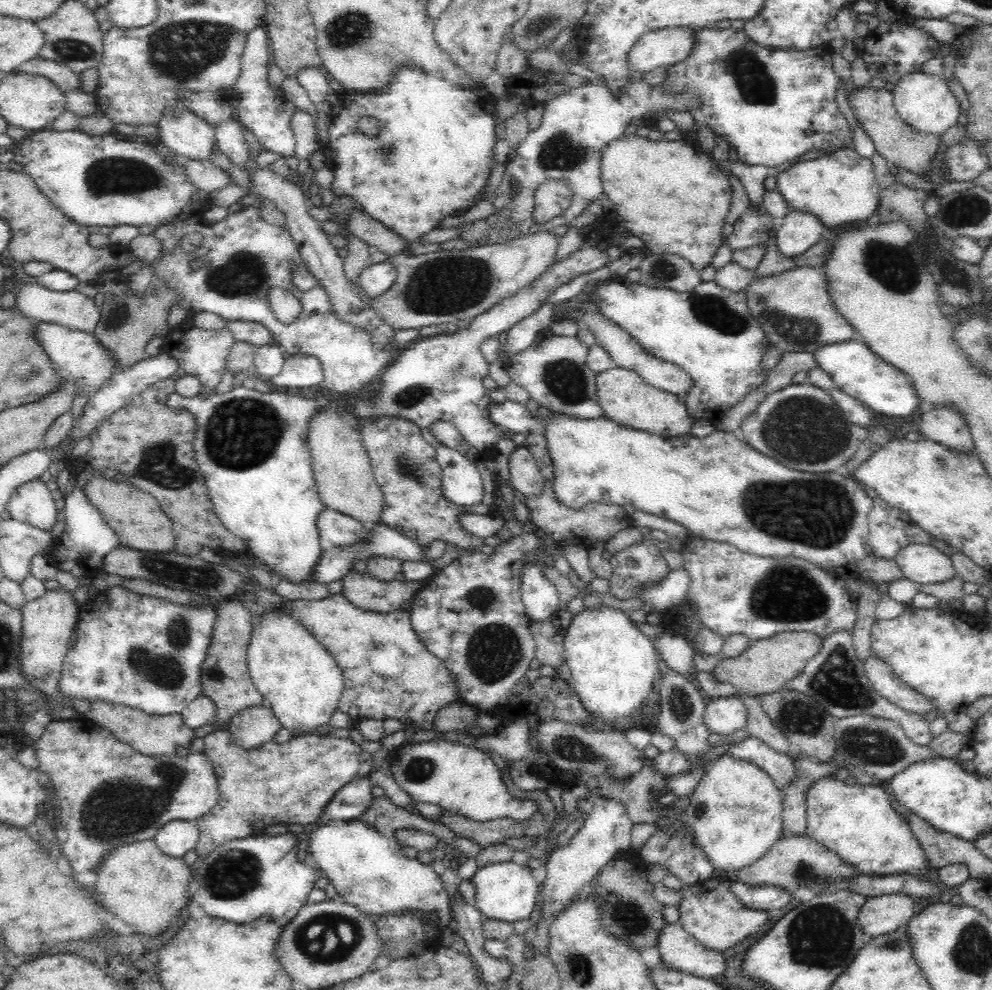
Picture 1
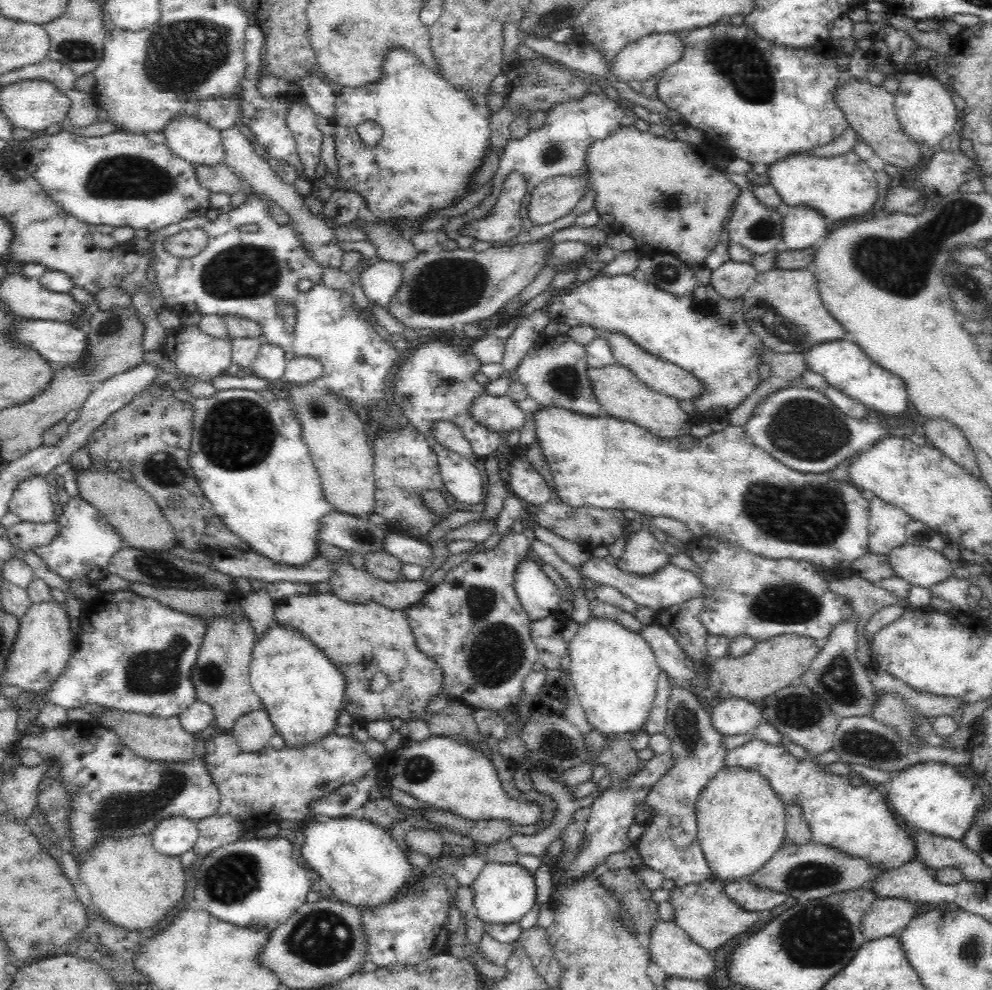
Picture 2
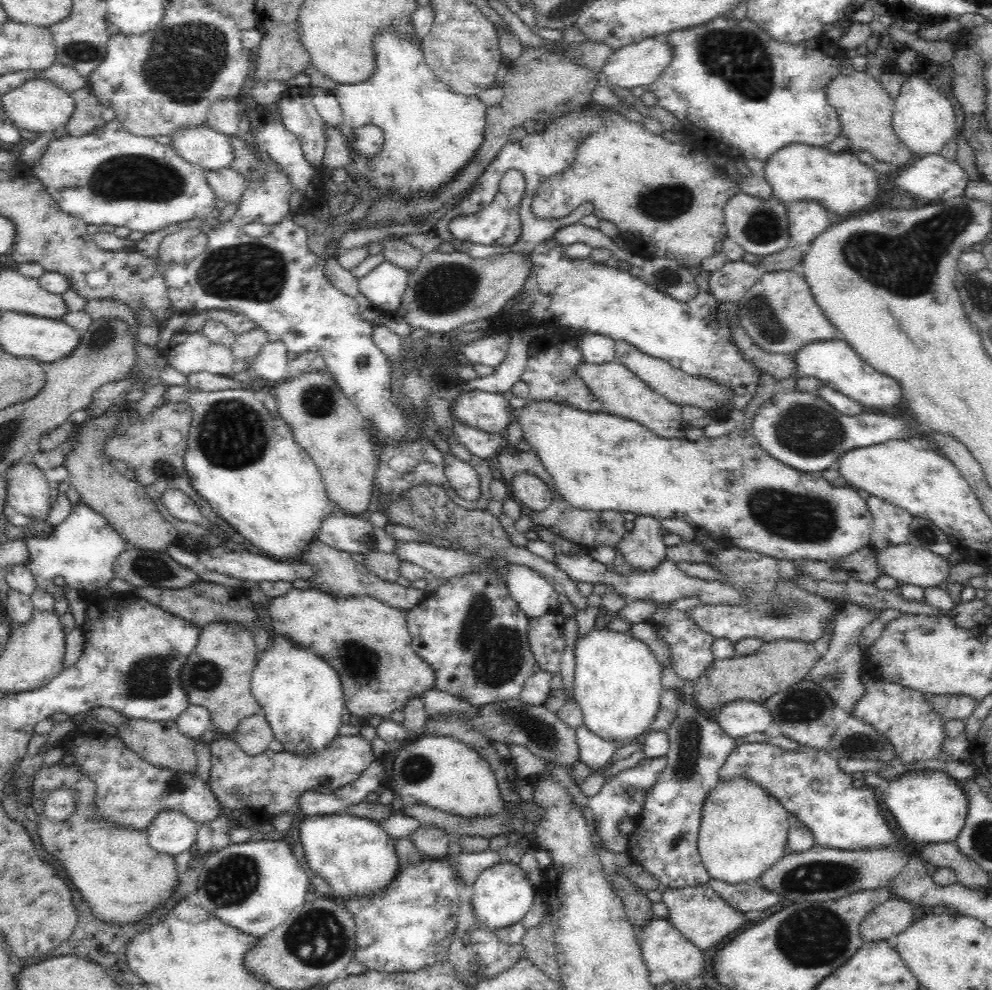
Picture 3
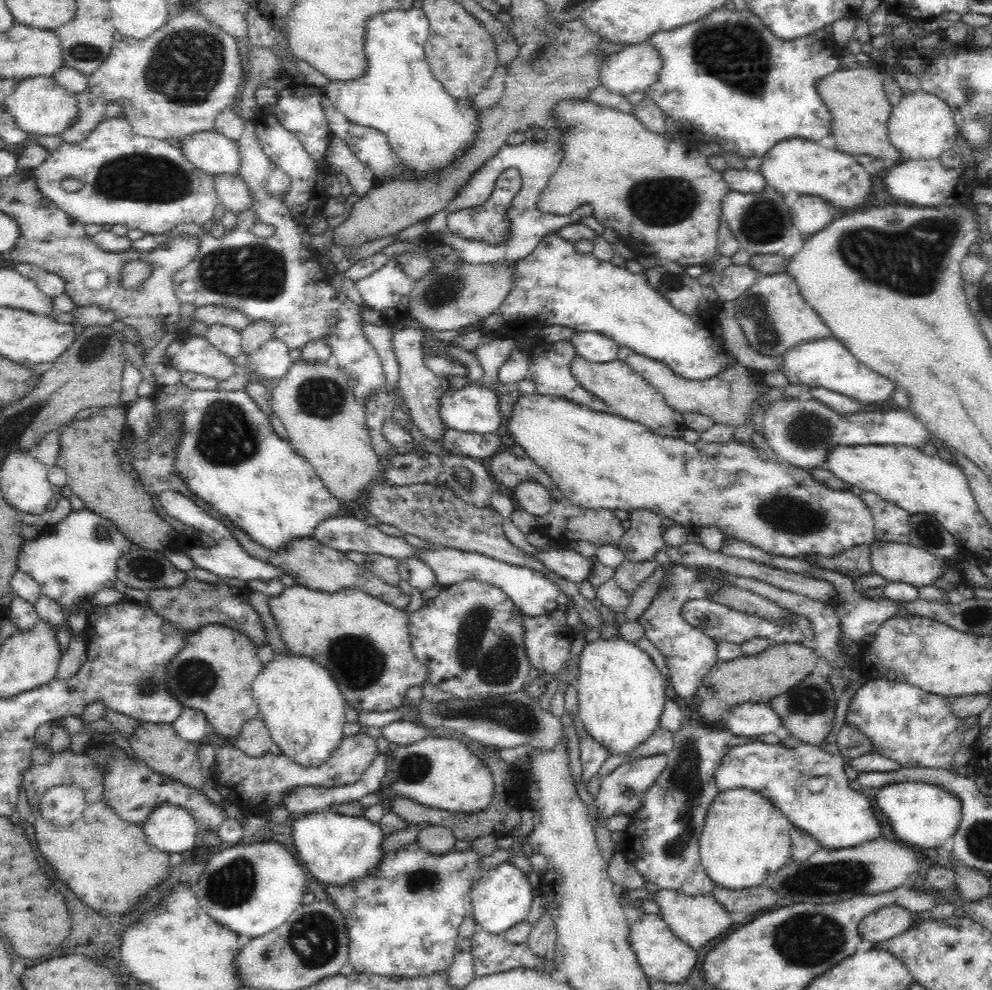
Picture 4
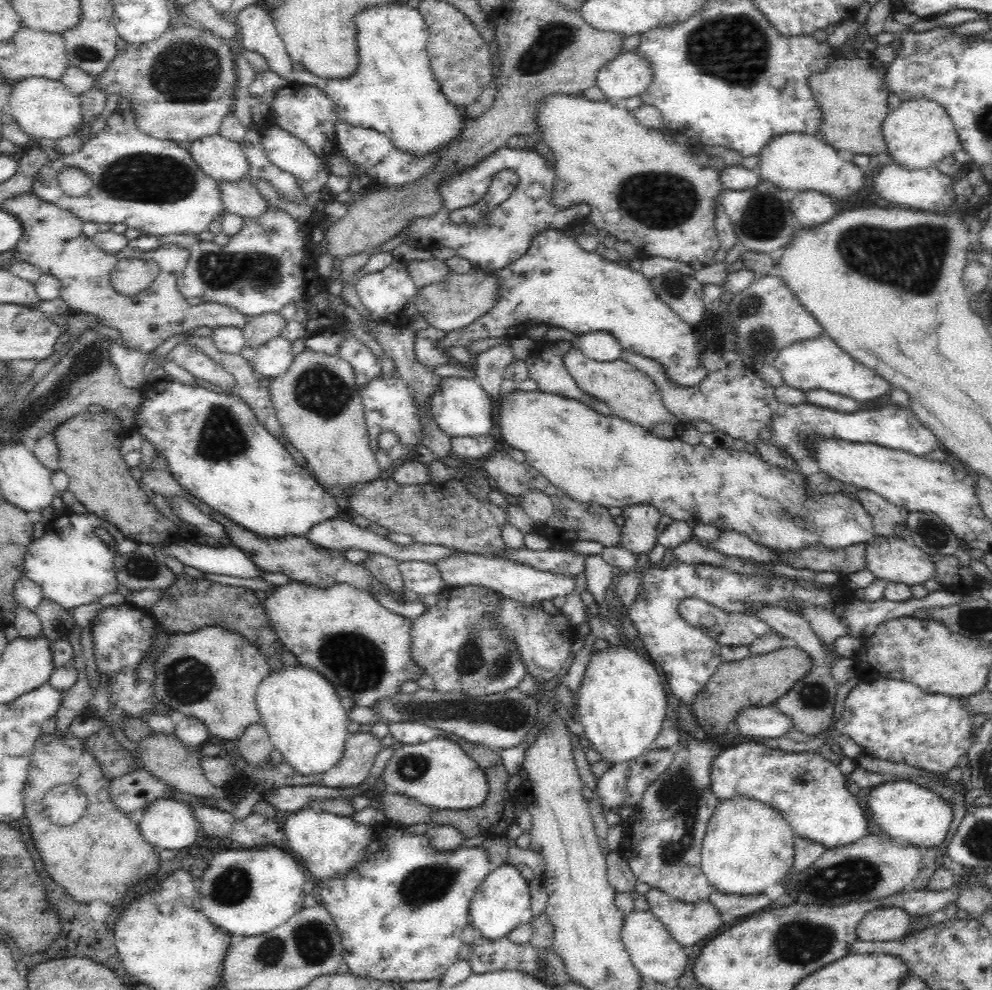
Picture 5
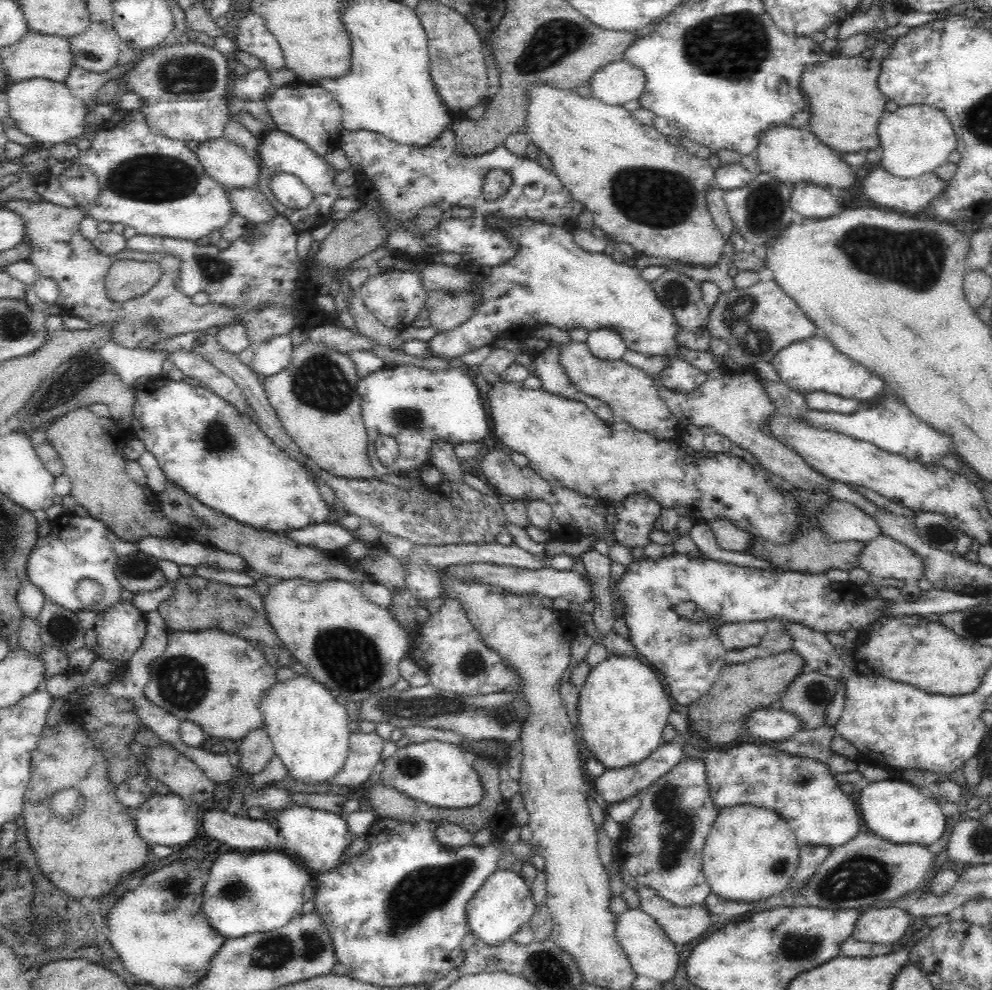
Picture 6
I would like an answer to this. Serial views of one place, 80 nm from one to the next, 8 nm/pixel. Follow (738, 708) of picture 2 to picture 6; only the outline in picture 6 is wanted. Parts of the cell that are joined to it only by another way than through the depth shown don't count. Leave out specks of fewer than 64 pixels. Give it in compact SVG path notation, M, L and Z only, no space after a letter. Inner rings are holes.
M779 706L761 708L751 712L747 721L748 732L758 741L782 742L804 730L804 724L799 716Z

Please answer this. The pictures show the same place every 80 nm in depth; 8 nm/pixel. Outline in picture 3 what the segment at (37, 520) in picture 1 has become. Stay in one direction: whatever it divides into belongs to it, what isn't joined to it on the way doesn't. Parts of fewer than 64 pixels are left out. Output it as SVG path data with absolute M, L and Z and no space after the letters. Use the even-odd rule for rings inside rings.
M32 460L14 462L4 474L6 505L24 516L44 518L50 510L50 488L42 468Z

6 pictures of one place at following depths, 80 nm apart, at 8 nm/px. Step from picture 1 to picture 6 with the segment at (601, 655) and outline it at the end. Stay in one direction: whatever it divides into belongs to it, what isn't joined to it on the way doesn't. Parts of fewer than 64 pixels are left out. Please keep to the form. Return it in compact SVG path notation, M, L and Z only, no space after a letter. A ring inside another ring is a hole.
M608 655L591 671L579 688L579 724L583 730L582 745L586 756L593 756L605 769L617 769L635 765L648 759L663 743L664 727L669 723L672 700L658 672L641 657Z

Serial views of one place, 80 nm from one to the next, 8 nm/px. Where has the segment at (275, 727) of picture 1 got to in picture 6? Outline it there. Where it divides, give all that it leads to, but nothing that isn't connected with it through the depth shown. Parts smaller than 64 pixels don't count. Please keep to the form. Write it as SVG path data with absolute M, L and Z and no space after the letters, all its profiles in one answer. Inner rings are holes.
M264 727L255 728L241 739L238 749L239 766L253 775L262 772L275 755L267 730Z

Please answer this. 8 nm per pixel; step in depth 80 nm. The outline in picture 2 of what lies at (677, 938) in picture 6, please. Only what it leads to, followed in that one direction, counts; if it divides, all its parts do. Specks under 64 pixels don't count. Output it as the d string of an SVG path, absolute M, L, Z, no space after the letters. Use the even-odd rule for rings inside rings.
M704 880L699 884L688 884L684 887L670 887L669 903L672 905L674 913L672 920L690 938L705 950L715 952L732 937L746 932L758 922L758 912L744 910L741 905L730 899L725 893L725 886L721 881L710 882Z

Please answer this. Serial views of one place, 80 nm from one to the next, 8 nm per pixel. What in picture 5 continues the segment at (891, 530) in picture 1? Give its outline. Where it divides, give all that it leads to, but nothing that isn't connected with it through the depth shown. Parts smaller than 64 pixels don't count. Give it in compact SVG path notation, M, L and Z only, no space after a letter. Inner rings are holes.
M858 487L852 490L871 516L876 535L893 536L895 524L907 521L908 510L888 502L876 492Z

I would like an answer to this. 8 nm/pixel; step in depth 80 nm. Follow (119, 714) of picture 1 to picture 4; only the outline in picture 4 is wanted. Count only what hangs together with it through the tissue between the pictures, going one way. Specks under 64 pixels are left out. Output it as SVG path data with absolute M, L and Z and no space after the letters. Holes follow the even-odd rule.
M144 723L134 731L129 742L139 760L160 775L168 776L192 789L202 791L206 777L202 775L202 767L198 761L199 744L186 742L178 736L171 723Z

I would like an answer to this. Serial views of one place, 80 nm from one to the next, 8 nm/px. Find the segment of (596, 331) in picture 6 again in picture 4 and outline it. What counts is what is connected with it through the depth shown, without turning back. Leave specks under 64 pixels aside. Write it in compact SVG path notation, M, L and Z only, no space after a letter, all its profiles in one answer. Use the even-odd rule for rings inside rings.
M599 332L575 333L571 340L578 356L592 363L608 363L618 359L620 346Z

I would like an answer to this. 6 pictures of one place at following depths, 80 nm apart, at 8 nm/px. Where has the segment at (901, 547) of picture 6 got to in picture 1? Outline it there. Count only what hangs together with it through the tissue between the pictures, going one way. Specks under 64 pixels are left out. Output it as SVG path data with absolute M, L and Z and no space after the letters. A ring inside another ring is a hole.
M908 543L894 554L894 561L903 578L916 584L946 582L956 575L955 568L948 557L934 545Z

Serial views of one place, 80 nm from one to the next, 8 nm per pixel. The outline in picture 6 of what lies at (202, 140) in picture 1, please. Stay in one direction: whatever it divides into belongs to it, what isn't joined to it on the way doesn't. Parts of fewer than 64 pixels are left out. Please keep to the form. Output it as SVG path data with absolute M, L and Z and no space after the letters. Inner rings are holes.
M224 138L202 142L196 152L212 179L228 188L252 188L259 181L257 159Z

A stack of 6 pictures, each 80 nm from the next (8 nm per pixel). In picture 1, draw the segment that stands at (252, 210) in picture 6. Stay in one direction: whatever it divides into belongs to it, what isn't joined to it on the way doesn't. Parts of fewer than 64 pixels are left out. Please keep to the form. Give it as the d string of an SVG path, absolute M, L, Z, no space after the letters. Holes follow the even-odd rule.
M179 155L178 162L185 168L185 173L192 184L206 195L232 183L230 174L210 159L192 160Z

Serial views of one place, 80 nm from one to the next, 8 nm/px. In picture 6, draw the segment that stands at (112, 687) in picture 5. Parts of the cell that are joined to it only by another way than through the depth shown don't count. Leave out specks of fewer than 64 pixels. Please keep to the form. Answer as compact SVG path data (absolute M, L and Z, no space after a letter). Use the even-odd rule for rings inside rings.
M122 601L97 613L95 626L100 658L129 662L144 640L147 620L131 602Z

